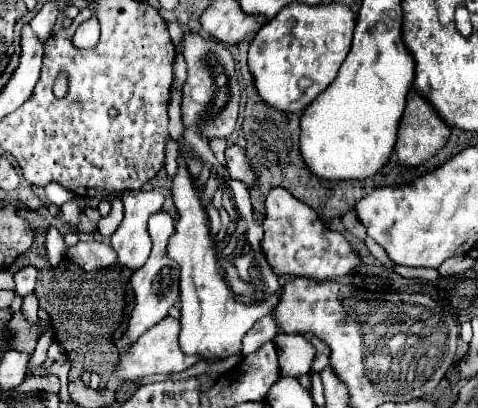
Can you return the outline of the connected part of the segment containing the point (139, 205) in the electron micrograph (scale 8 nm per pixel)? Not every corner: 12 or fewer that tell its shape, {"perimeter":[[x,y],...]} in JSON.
{"perimeter":[[160,190],[124,194],[124,220],[110,244],[118,264],[138,270],[150,256],[148,218]]}

